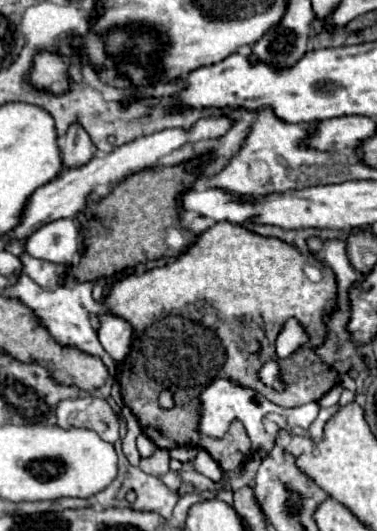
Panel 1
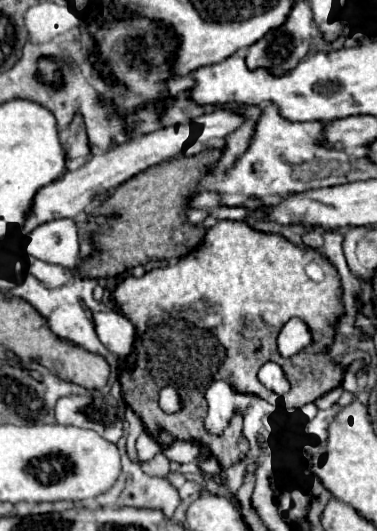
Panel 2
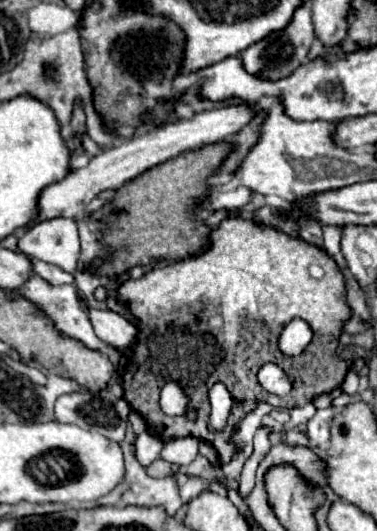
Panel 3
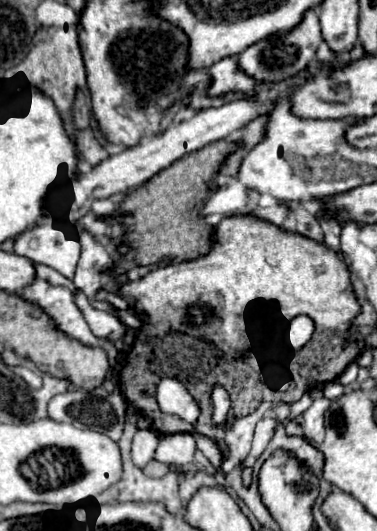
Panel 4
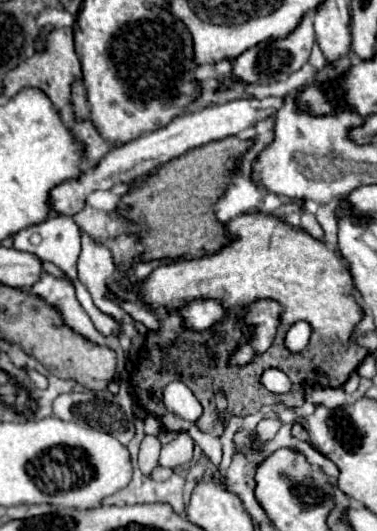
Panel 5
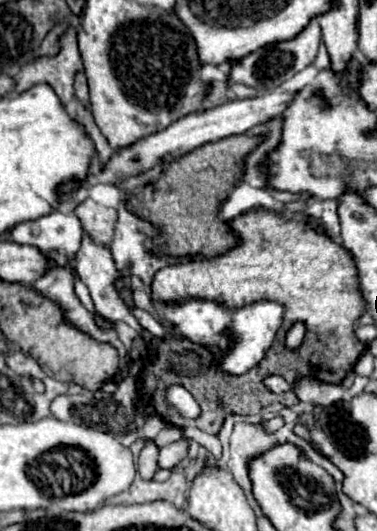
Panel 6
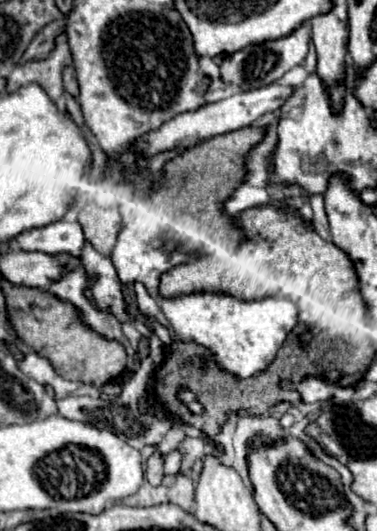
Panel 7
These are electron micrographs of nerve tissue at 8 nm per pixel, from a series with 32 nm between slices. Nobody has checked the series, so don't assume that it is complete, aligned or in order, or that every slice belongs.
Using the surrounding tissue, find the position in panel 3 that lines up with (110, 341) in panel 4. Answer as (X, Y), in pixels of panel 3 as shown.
(115, 343)

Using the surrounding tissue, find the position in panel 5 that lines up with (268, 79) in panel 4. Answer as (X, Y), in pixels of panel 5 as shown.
(266, 81)

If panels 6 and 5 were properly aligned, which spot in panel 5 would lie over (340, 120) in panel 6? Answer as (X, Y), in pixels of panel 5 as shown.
(333, 122)

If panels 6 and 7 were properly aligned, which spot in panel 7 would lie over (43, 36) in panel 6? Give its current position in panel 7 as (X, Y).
(30, 35)

